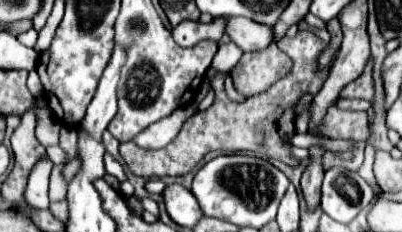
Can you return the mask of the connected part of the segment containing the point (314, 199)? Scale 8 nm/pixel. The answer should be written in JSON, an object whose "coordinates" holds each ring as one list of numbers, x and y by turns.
{"coordinates":[[310,148,312,154,312,166,306,168,302,180,300,180,300,188,304,194,304,200,308,204,308,210,316,210,320,206,320,186,322,186,322,166,320,166,320,158,324,154,322,148]]}

